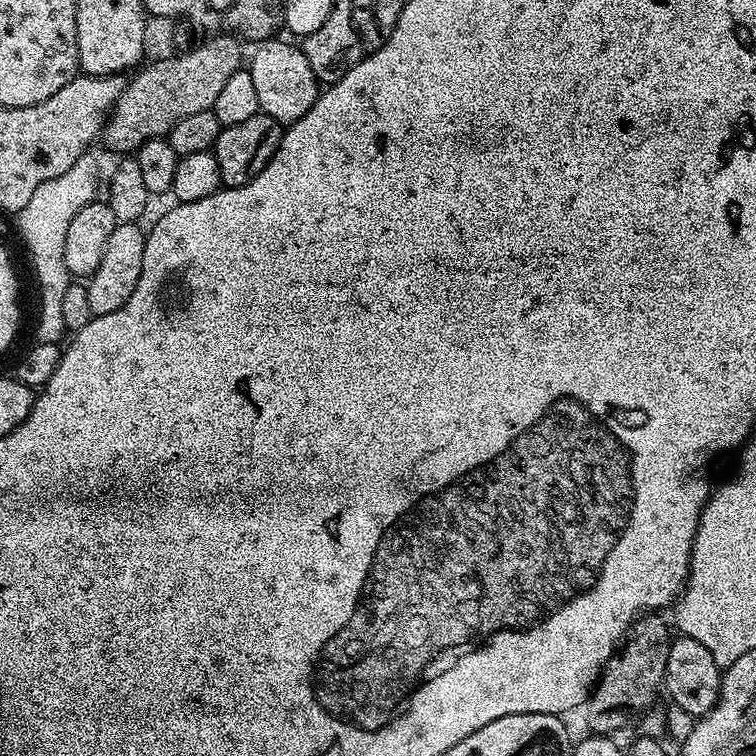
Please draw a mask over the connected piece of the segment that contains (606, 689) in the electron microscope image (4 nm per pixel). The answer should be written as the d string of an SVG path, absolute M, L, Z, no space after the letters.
M641 614L632 621L628 635L624 637L619 648L608 659L608 665L601 672L592 695L586 701L586 709L592 715L591 731L603 733L604 728L612 724L611 712L643 713L651 709L656 695L661 695L666 674L666 658L674 639L673 629L660 614Z

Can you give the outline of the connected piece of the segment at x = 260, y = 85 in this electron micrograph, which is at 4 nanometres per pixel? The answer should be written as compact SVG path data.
M269 38L255 45L252 61L247 61L246 70L254 78L254 90L258 93L260 112L279 120L281 125L290 126L314 106L318 95L318 81L310 68L306 54L295 43L287 44L281 38Z

